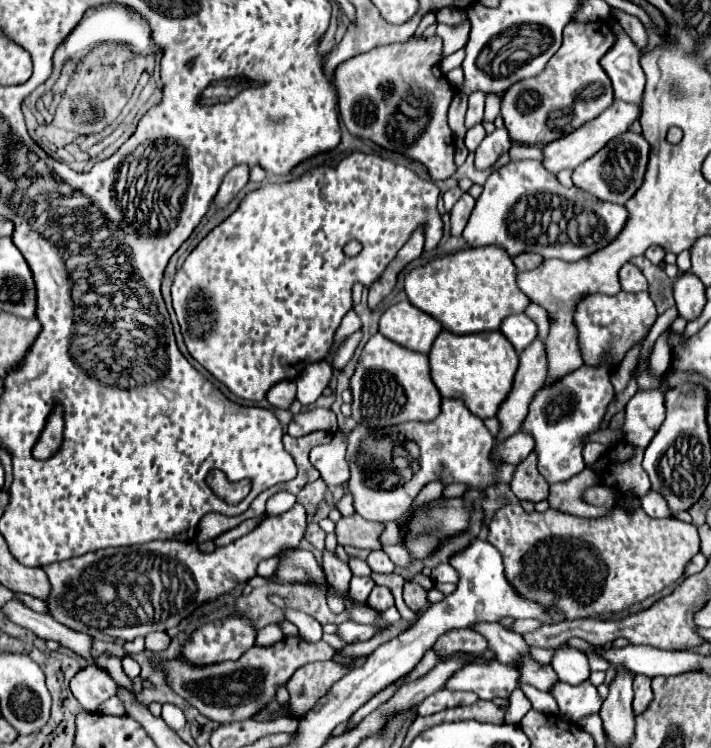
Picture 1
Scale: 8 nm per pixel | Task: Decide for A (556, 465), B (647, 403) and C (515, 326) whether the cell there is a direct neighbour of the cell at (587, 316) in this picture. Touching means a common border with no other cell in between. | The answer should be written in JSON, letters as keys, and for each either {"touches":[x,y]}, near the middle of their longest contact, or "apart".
{"A":{"touches":[598,365]},"B":"apart","C":"apart"}

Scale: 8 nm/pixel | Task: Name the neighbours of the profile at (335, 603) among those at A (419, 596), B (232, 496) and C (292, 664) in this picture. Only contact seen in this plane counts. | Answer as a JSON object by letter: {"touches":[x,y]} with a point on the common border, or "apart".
{"A":"apart","B":"apart","C":"apart"}

